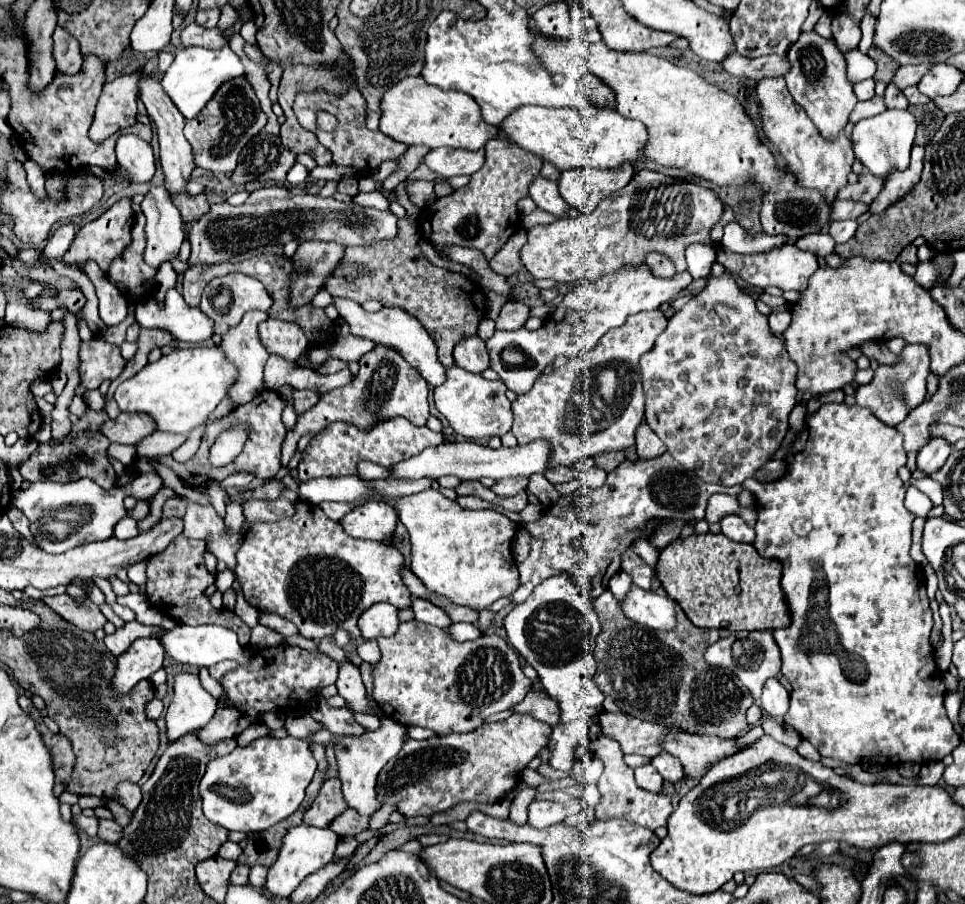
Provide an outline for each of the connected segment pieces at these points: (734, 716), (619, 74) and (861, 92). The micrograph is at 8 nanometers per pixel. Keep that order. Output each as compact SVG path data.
M609 589L603 591L603 595L595 599L595 611L601 621L601 633L595 639L595 659L597 659L597 673L599 673L599 677L595 677L595 683L605 695L615 697L615 701L621 703L617 707L627 715L633 715L633 717L639 717L645 721L653 721L659 725L667 725L667 727L675 725L675 727L679 727L687 733L695 733L695 735L715 735L721 739L739 737L747 727L745 711L751 707L753 697L739 679L735 685L731 671L709 667L705 663L703 653L711 643L715 643L719 639L719 633L715 629L695 627L687 619L687 615L679 607L679 603L675 603L675 609L677 609L675 629L673 631L655 631L655 629L637 625L631 619L627 619L623 615L623 611L617 607L613 593Z
M583 3L578 4L584 17L573 19L570 16L570 25L573 26L570 35L573 37L551 39L531 29L531 51L551 73L555 87L563 89L567 97L585 97L583 76L593 73L613 89L617 113L627 119L639 119L647 127L647 141L643 147L643 155L647 159L665 167L679 167L687 173L709 179L715 185L743 185L749 179L763 185L765 199L761 207L761 225L769 235L783 233L799 239L807 233L819 231L819 227L829 221L831 205L821 203L821 195L817 195L817 191L801 191L801 187L793 183L791 175L777 171L771 151L759 141L755 125L735 97L715 85L709 85L695 71L677 67L647 51L609 49L601 41L597 21L585 11Z
M867 79L867 81L861 81L857 83L853 89L855 89L855 95L859 101L869 101L875 93L873 93L873 87L875 87L875 81L873 79Z

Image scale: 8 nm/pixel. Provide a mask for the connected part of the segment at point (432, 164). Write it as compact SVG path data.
M431 149L423 163L437 175L451 179L455 175L473 175L485 163L485 149L481 151L461 151L461 149Z

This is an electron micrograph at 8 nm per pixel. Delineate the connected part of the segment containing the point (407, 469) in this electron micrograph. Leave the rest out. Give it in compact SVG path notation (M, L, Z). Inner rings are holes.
M453 441L453 443L441 443L437 447L427 447L421 455L413 459L405 459L391 467L391 478L419 479L419 477L435 477L441 475L455 475L461 481L467 479L481 479L491 477L495 481L499 479L511 479L511 477L529 477L533 473L543 473L547 469L549 461L549 443L545 441L533 441L527 445L517 445L513 449L489 449L485 445L477 445L473 441Z

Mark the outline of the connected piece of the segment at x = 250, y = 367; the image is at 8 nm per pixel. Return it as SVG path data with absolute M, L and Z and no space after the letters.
M249 311L249 313L243 315L243 319L241 319L241 323L237 327L229 327L221 335L221 351L227 357L227 361L237 367L237 377L235 377L235 381L227 389L227 397L231 399L233 409L249 403L253 397L259 395L259 389L263 389L263 367L265 367L265 363L269 359L269 353L267 353L267 349L259 341L257 327L265 319L267 319L265 311Z

